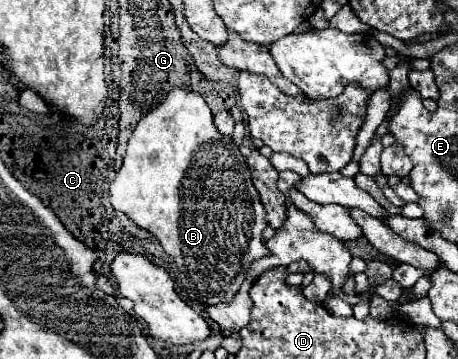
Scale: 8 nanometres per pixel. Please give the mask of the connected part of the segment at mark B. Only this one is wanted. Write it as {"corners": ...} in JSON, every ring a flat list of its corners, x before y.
{"corners":[[174,88,160,106,140,118,128,142,124,164,110,184,110,202,160,240,166,254,174,258,182,284,188,286,186,298,194,302,230,302,246,280,250,264,268,254,262,240,262,232,268,226,266,210,252,184,246,158,232,138,216,130,208,104,196,92]]}

